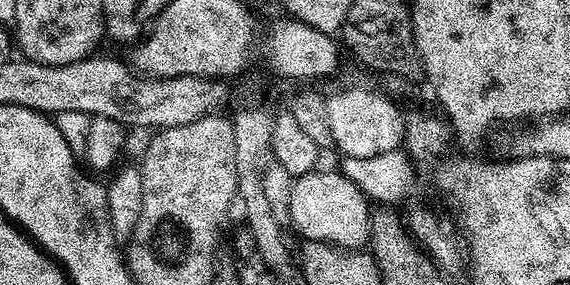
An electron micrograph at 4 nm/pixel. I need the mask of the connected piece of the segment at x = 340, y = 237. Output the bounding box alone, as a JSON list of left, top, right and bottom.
[288,170,372,250]

